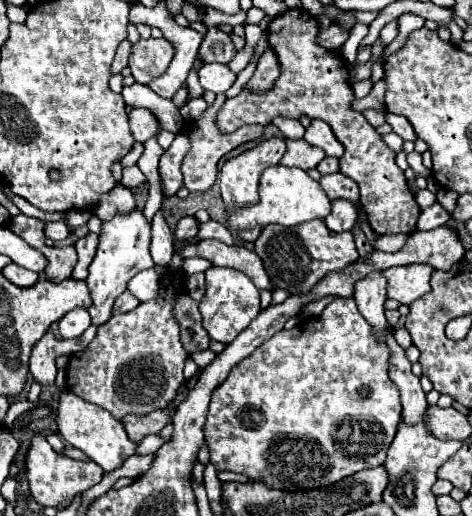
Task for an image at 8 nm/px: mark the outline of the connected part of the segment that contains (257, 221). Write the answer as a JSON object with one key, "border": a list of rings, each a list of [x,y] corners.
{"border":[[[271,166],[263,170],[261,184],[259,184],[259,204],[241,208],[237,212],[227,212],[229,230],[235,236],[237,244],[243,246],[243,240],[239,238],[237,230],[241,228],[253,228],[253,226],[267,226],[267,224],[283,224],[283,226],[295,226],[307,220],[323,220],[331,212],[331,200],[327,198],[325,190],[319,182],[311,180],[307,172],[299,168],[285,168],[285,166]]]}

